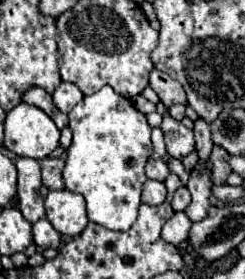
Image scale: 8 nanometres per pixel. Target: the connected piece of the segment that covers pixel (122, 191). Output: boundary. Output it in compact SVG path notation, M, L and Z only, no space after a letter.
M103 87L97 93L83 97L69 111L69 127L73 131L73 143L67 149L67 163L63 169L65 187L85 197L89 221L113 231L129 231L129 227L137 219L137 209L141 205L141 187L147 181L143 167L153 155L151 127L147 123L147 117L139 113L129 99L117 95L111 87Z

